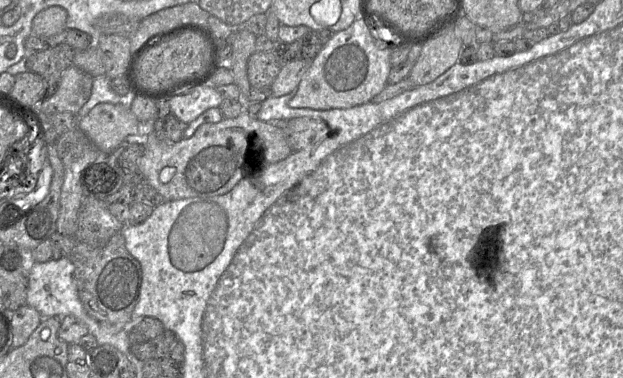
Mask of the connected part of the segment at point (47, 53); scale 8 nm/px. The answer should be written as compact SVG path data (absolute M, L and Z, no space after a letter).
M59 44L45 50L29 52L26 56L28 71L40 75L47 82L47 96L57 89L65 69L73 65L75 51L66 44Z

